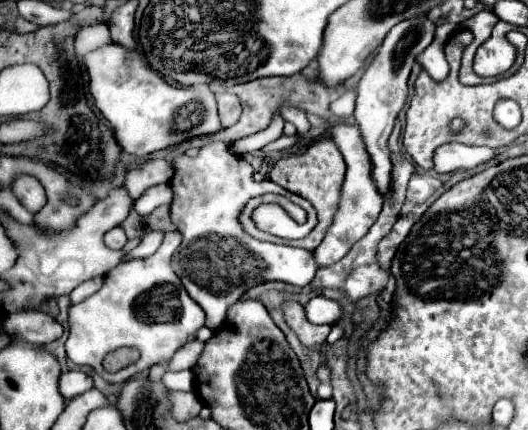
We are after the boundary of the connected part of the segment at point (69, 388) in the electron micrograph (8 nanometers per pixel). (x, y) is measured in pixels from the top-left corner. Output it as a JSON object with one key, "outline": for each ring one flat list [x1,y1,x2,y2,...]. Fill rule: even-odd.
{"outline":[[69,371,69,373,61,375,59,391,61,391,61,395,65,399,81,395,81,393,85,393,89,389,93,389,93,379,87,373,83,373,83,371]]}

